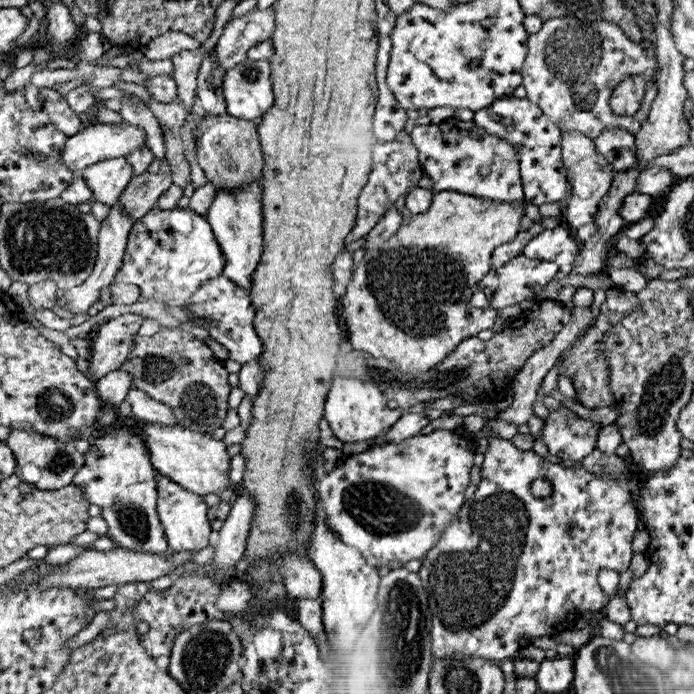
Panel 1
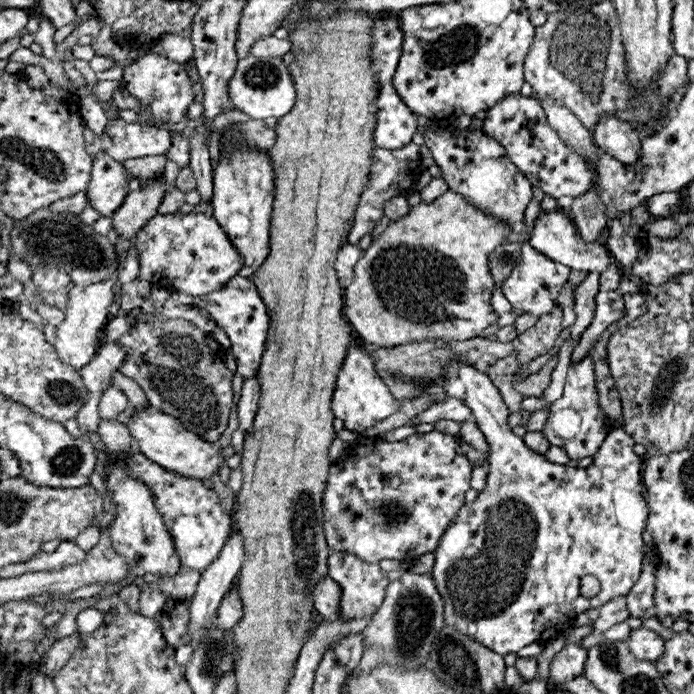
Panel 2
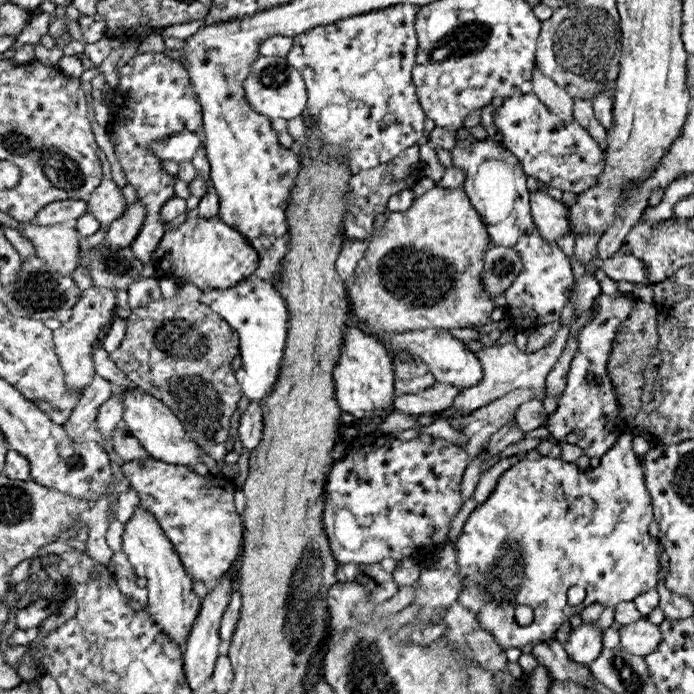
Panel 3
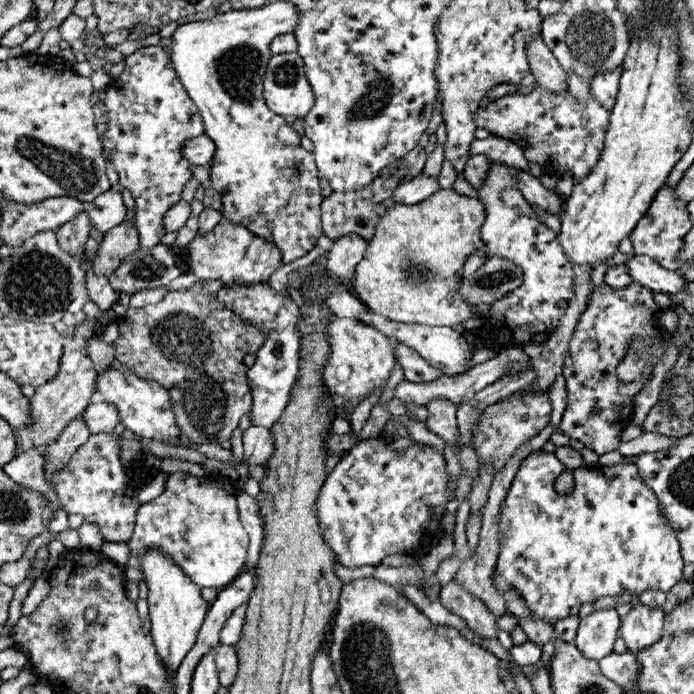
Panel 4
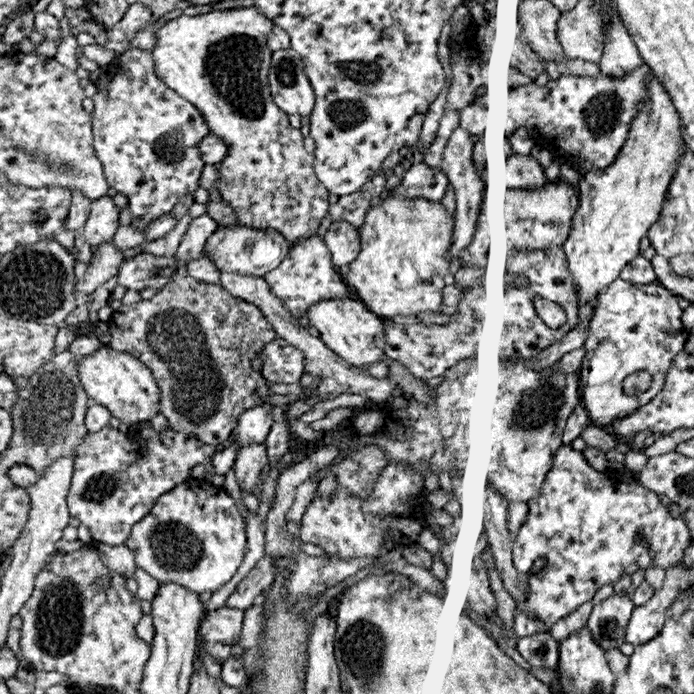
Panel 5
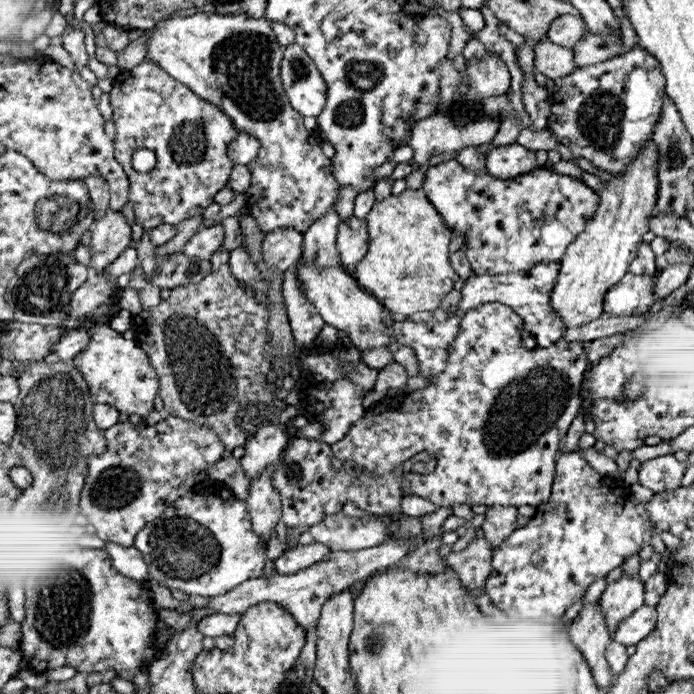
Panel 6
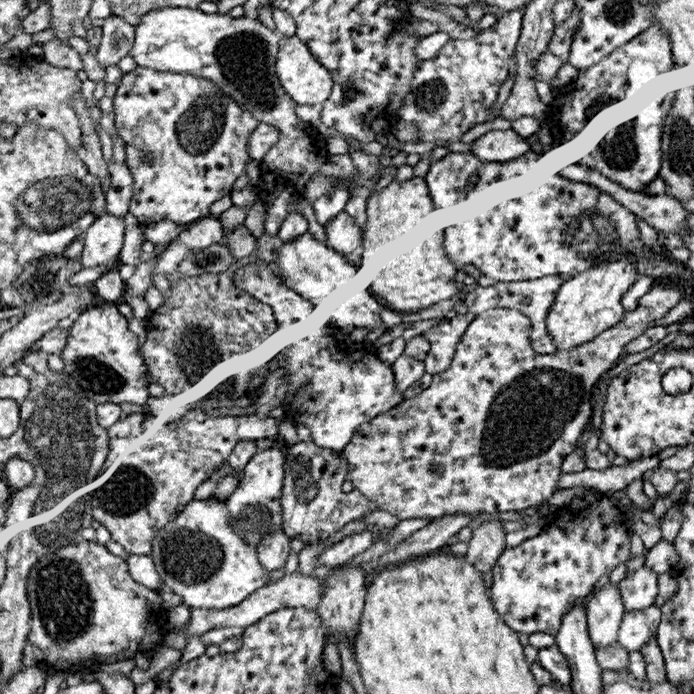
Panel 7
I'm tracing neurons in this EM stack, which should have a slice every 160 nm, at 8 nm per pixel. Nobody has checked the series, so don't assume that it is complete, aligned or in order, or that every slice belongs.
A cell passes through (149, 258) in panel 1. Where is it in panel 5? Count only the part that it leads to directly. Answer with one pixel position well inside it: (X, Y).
(233, 249)

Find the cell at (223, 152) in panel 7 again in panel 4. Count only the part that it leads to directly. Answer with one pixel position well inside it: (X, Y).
(150, 118)

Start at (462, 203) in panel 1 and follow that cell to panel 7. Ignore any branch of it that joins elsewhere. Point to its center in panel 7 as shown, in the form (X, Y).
(410, 269)

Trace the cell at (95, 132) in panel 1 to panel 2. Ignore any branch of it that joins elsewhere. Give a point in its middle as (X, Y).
(126, 141)

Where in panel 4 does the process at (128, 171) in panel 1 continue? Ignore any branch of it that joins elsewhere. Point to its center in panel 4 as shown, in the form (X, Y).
(108, 212)

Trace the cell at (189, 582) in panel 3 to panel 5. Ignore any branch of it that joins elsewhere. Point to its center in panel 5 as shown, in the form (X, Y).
(177, 613)

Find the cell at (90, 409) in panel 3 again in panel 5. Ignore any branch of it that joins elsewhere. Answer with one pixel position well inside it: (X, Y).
(49, 518)

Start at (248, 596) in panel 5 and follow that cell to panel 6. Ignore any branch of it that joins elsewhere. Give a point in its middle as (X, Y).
(295, 559)

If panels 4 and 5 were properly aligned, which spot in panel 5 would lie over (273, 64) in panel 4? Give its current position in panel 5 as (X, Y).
(266, 63)

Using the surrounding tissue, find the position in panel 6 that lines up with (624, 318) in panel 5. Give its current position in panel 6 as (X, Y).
(617, 317)

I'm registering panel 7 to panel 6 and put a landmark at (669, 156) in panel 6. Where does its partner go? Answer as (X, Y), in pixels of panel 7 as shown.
(673, 163)

